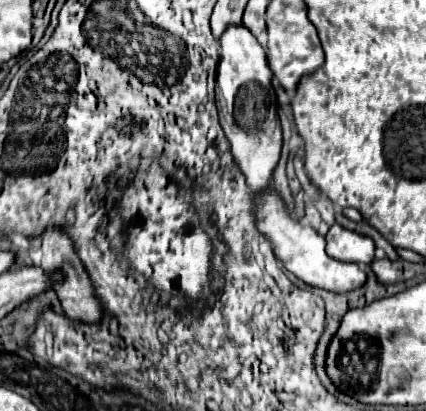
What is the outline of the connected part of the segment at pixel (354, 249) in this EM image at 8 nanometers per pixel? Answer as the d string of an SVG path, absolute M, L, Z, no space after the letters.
M330 226L326 234L326 252L336 260L370 264L374 258L372 238L348 230L344 226Z

